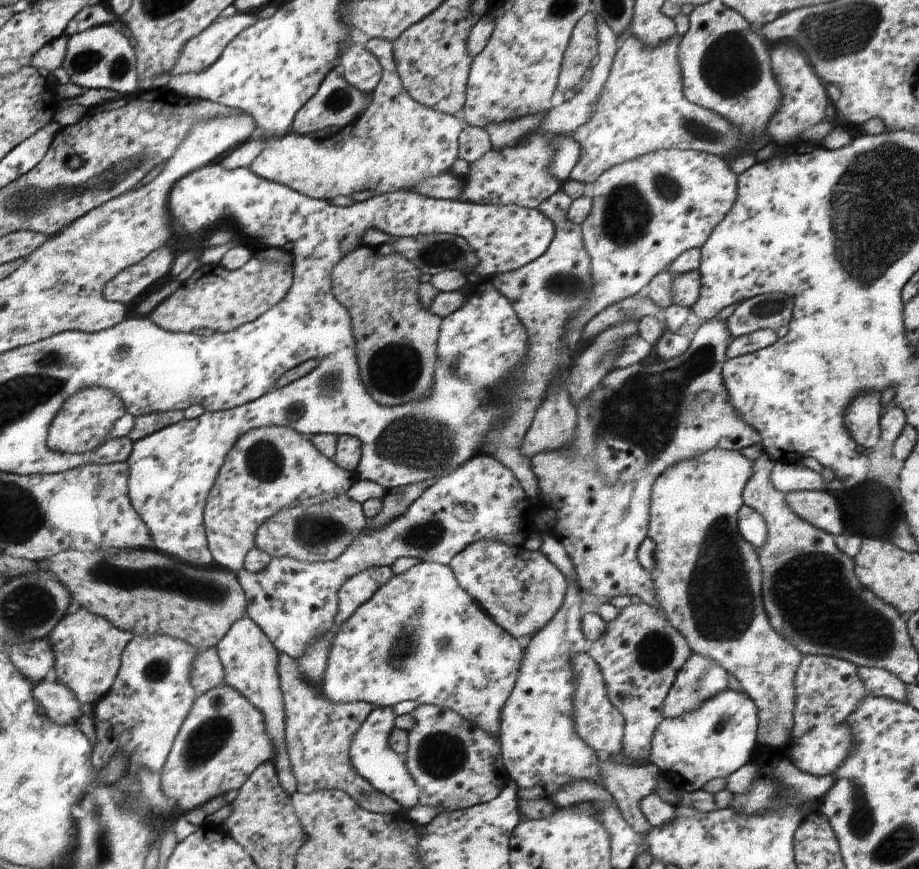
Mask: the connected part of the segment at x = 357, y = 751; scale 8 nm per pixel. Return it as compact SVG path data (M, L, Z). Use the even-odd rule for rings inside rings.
M375 707L369 714L368 720L357 730L349 753L352 755L353 765L358 774L361 774L362 778L377 787L379 791L401 803L402 812L407 814L408 808L420 803L421 791L413 775L409 773L408 763L404 762L397 751L389 745L389 736L396 728L396 720L397 715L393 708Z

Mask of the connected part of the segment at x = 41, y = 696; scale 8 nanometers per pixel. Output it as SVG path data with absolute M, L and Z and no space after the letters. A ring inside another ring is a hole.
M40 681L34 686L34 698L42 714L60 726L74 725L80 712L80 702L72 690L58 681Z

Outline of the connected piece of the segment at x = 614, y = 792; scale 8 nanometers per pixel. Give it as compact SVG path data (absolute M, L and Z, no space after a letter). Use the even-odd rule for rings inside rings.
M607 756L599 757L602 758L602 774L605 775L603 778L604 788L612 795L616 806L632 830L642 837L647 836L652 826L639 806L645 796L654 794L659 785L660 778L664 775L662 770L650 762L640 765L621 765L620 763L610 761Z

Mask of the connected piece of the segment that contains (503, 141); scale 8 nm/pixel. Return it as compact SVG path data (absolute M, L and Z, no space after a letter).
M545 114L528 115L515 121L488 125L484 130L489 134L491 146L501 149L503 146L516 144L521 138L533 133L544 117Z

